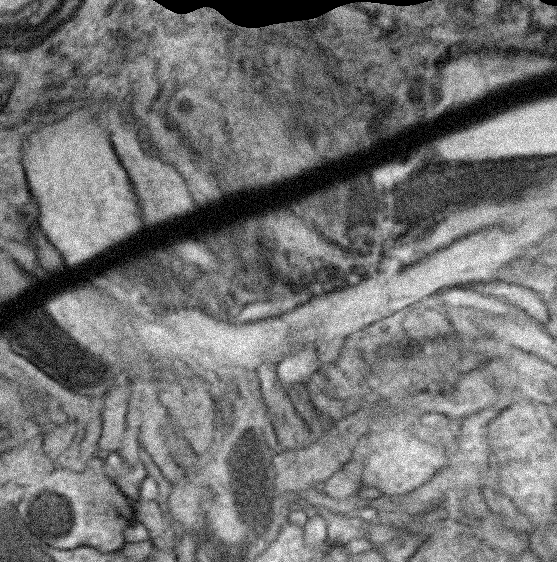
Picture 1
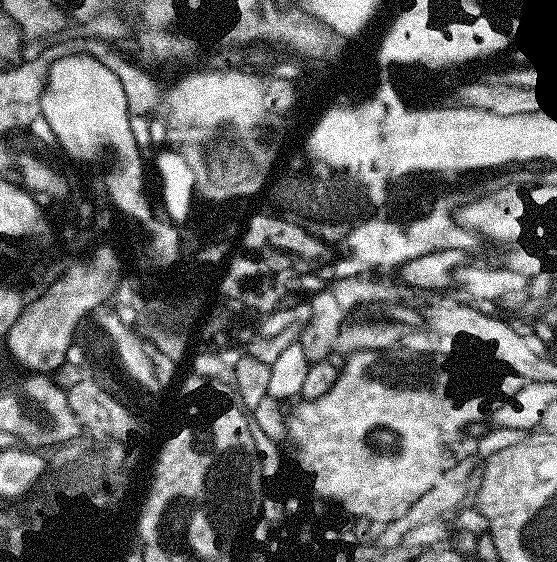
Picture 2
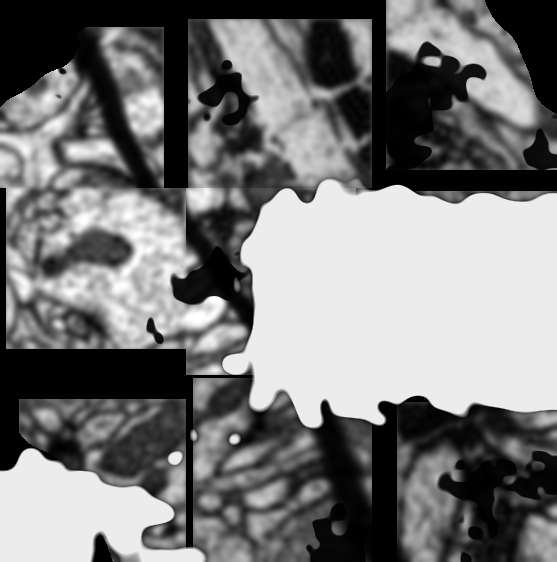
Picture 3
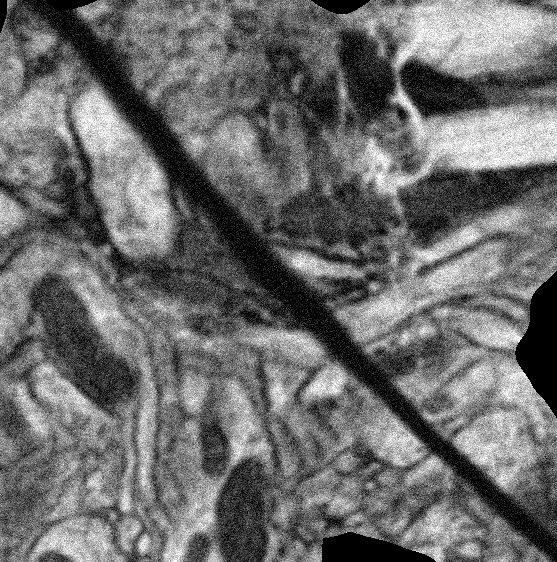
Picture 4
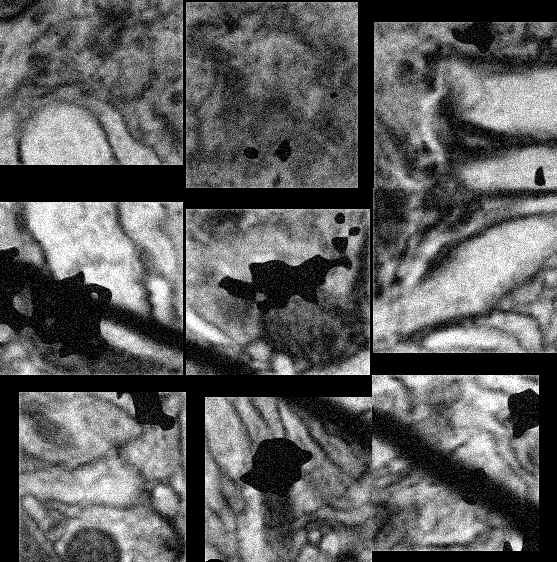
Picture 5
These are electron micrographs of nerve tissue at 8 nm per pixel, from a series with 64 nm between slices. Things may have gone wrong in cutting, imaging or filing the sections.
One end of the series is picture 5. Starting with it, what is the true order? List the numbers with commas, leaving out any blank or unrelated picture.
5, 1, 4, 2, 3

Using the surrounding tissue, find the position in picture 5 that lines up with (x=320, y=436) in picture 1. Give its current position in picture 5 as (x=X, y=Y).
(x=334, y=457)

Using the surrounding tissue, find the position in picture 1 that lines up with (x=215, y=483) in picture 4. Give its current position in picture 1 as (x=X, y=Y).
(x=223, y=441)

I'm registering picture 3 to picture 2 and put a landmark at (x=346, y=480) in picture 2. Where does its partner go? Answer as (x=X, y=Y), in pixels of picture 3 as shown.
(x=100, y=295)

